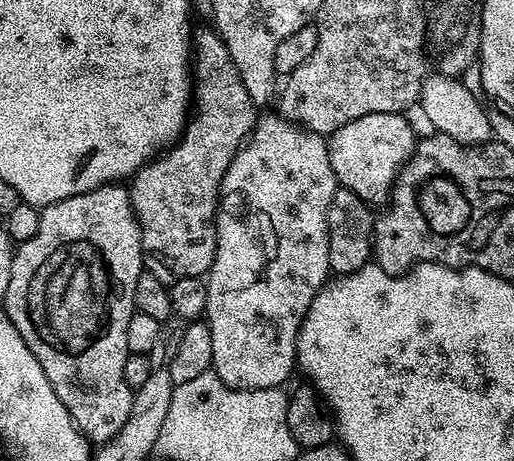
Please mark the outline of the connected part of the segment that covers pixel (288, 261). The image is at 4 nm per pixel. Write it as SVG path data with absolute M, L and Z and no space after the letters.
M279 114L273 116L261 115L257 119L251 136L248 137L240 153L230 162L226 174L220 183L220 197L216 203L216 257L212 269L208 271L206 283L208 285L208 311L206 323L210 330L210 338L214 342L214 358L212 368L222 382L231 388L245 388L246 390L262 390L263 388L279 388L287 385L288 375L296 368L296 335L300 332L300 324L308 314L310 302L319 294L320 289L330 279L328 259L328 208L336 193L338 183L334 170L331 169L328 157L328 145L325 137L318 132L309 132L308 129L285 120Z

